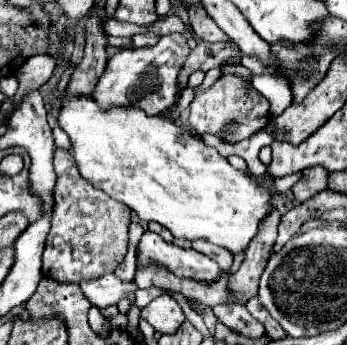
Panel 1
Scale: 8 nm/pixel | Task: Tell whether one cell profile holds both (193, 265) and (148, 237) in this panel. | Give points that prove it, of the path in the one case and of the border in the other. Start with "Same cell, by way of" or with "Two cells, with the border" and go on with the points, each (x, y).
Same cell, by way of (190, 260), (154, 249)

